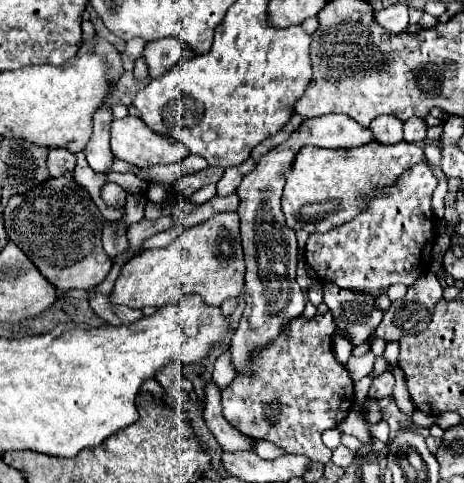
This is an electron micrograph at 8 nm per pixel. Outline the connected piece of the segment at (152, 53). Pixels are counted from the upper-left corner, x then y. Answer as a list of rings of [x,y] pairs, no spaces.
[[[165,37],[165,39],[157,39],[153,43],[147,43],[143,57],[147,61],[149,75],[155,79],[163,71],[167,71],[171,65],[175,65],[177,61],[195,59],[197,53],[187,43],[181,43],[181,39]]]

